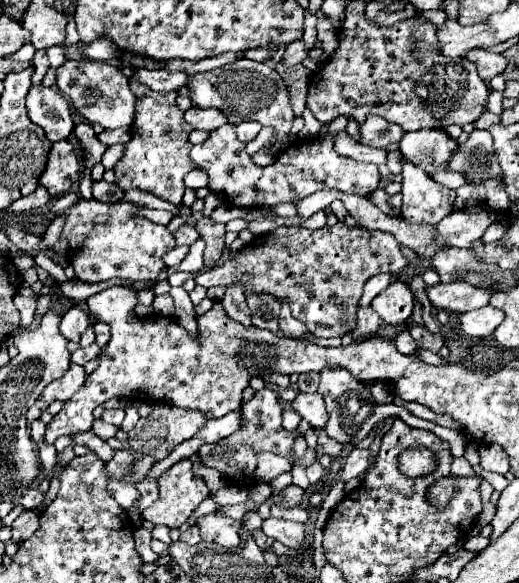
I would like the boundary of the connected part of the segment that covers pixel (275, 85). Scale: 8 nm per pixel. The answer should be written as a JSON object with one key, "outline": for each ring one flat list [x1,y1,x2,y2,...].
{"outline":[[242,58,242,60,236,60,222,68,208,70,206,74,198,72,198,74,188,76,186,88,190,90,190,100,194,106,198,106,198,108,214,106,228,118,230,124,238,126,240,122,256,120,262,126,274,126,276,136,274,136,272,146,278,146,290,132,294,112,290,106,288,88,284,84,282,76,264,62,254,62,254,60]]}

